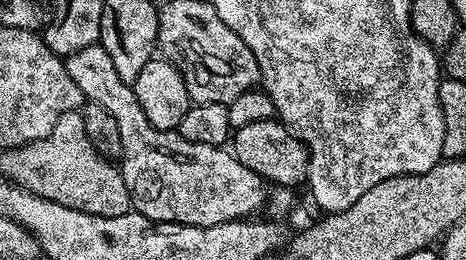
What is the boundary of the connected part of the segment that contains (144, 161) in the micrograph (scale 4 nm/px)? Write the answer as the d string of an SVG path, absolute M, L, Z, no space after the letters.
M94 45L79 49L79 53L64 56L63 62L71 81L79 85L86 100L103 105L115 121L119 121L121 176L129 190L132 210L155 223L180 223L182 227L210 227L230 223L236 219L245 221L261 206L266 206L266 180L261 179L247 165L233 156L225 147L199 145L199 141L187 141L180 130L155 129L139 105L131 84L115 73L115 64L107 57L107 49Z

